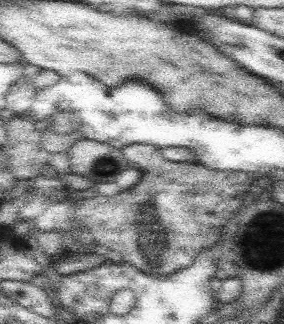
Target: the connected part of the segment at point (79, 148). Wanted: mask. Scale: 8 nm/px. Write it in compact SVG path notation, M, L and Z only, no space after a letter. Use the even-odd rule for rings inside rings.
M84 139L78 141L70 147L68 156L70 173L89 178L95 184L113 182L122 173L122 170L128 166L128 162L122 156L120 149L97 140Z

